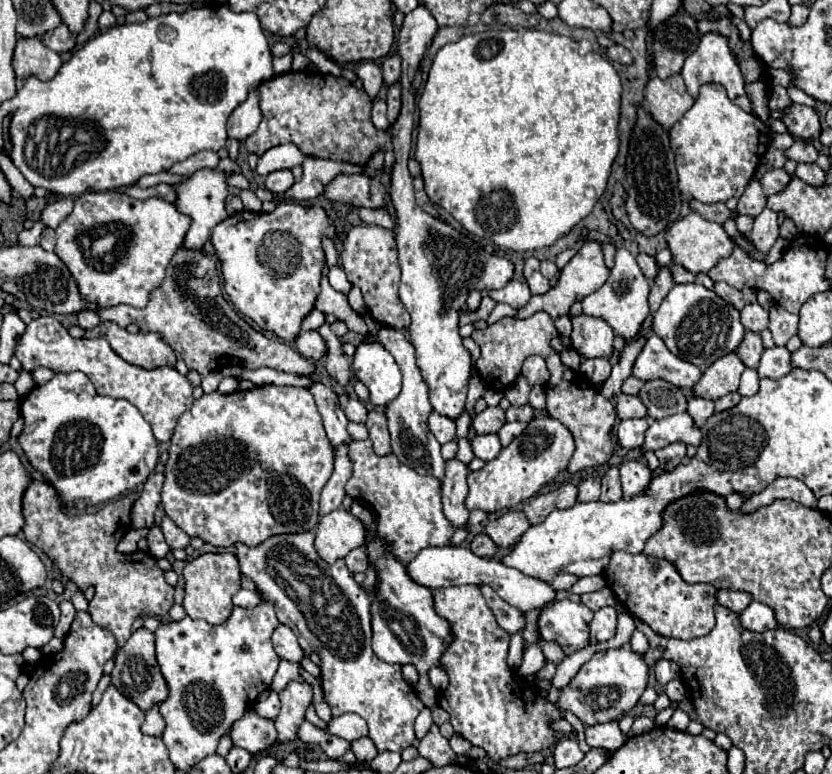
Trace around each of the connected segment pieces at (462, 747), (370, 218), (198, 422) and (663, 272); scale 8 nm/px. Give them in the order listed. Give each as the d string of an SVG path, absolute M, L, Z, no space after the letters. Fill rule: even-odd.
M453 734L453 736L449 738L449 746L453 748L455 754L467 754L467 752L473 748L471 742L467 742L463 736L457 736L457 734Z
M359 208L359 216L365 224L377 224L377 226L383 226L383 228L395 228L395 222L393 218L389 216L387 210L383 208L377 208L377 210L369 210L369 208Z
M267 384L267 386L253 388L253 390L237 390L235 394L219 394L219 392L203 394L199 400L193 402L193 408L179 418L175 434L169 440L169 460L167 460L165 472L163 472L165 484L163 484L163 492L161 492L161 504L165 508L165 514L189 536L199 536L203 542L209 542L213 546L233 546L235 542L247 542L247 546L257 546L259 542L267 540L269 536L307 532L317 526L317 522L319 522L319 494L321 494L321 488L331 478L333 458L335 458L333 446L325 434L315 400L311 398L311 392L305 388ZM199 512L205 514L205 522L201 526L195 522L195 516Z
M661 266L659 268L659 274L657 278L653 280L653 286L651 286L651 294L649 294L649 304L651 304L651 316L653 312L659 308L659 304L663 302L663 298L669 294L669 290L675 286L673 278L671 278L671 272L667 266Z

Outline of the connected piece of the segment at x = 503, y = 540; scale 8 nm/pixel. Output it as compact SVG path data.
M507 512L499 518L493 518L485 526L485 534L499 546L499 548L511 548L515 542L519 542L521 534L529 528L529 522L523 512Z

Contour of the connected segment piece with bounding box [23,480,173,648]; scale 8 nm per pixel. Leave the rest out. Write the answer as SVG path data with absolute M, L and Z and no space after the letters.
M31 480L23 494L23 534L27 542L41 548L51 560L55 560L63 576L73 580L79 590L95 586L95 598L89 602L89 614L97 626L115 634L117 648L123 646L123 638L131 636L131 624L135 618L145 614L163 616L173 606L173 586L165 582L163 570L155 564L151 554L117 552L119 540L131 526L131 506L135 500L135 494L125 494L95 514L69 518L61 512L55 492L47 482Z

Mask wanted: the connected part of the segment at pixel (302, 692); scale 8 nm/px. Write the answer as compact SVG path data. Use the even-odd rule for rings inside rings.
M291 682L291 686L279 694L281 712L275 720L279 742L291 742L297 738L297 730L305 720L305 710L311 704L311 696L311 686L307 682Z

